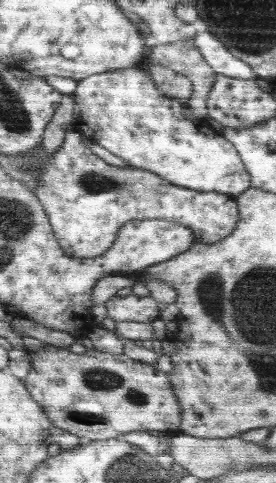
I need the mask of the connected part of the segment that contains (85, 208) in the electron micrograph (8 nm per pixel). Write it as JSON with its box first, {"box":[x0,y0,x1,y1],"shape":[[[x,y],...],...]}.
{"box":[35,131,239,258],"shape":[[[79,131],[64,134],[62,145],[48,160],[40,160],[37,169],[41,175],[37,179],[35,196],[46,212],[54,235],[60,247],[75,258],[94,258],[102,255],[112,247],[120,228],[134,220],[168,220],[185,225],[192,230],[195,241],[205,244],[216,244],[229,236],[239,220],[237,202],[228,194],[216,192],[197,192],[170,184],[169,181],[134,166],[116,167],[101,160],[84,145]]]}

